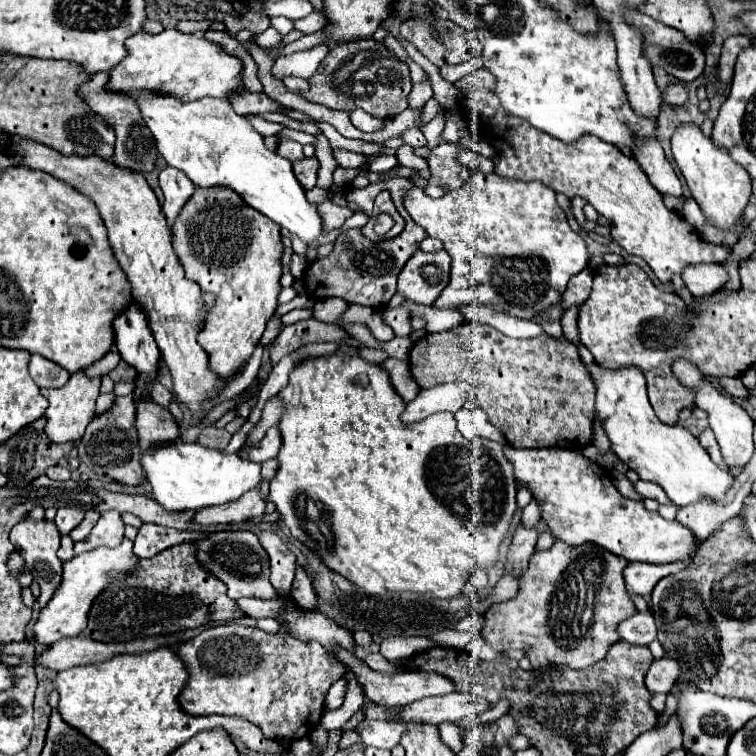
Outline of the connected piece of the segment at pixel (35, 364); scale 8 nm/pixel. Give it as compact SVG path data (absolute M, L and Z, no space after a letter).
M33 354L29 360L29 374L39 388L61 388L69 380L69 372L63 370L59 364Z

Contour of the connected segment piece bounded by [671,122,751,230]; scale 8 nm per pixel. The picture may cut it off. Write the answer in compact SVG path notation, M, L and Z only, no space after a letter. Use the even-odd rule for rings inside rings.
M683 122L675 128L675 132L671 136L671 150L673 150L673 158L675 158L681 174L687 180L687 186L689 186L693 198L705 212L707 220L713 226L723 228L723 230L733 228L737 218L743 212L741 200L749 200L749 196L751 196L751 178L743 170L743 166L733 162L729 150L717 146L711 140L711 136L705 136L701 126L697 126L693 122L691 124Z

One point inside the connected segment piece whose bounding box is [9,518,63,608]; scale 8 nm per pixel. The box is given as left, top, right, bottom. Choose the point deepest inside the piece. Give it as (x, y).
(38, 542)

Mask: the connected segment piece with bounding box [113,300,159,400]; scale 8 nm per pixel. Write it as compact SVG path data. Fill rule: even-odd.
M131 300L127 308L115 318L113 334L115 334L115 346L121 352L121 358L129 362L131 366L135 366L139 372L135 398L143 400L147 398L145 386L151 378L155 378L155 372L157 372L159 350L153 340L145 310L135 300Z

